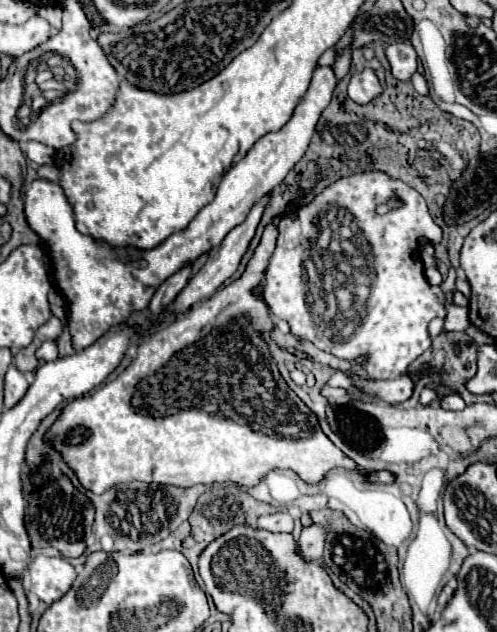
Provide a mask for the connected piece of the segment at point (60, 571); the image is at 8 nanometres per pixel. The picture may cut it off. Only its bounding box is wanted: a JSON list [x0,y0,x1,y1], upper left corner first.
[27,557,77,605]

